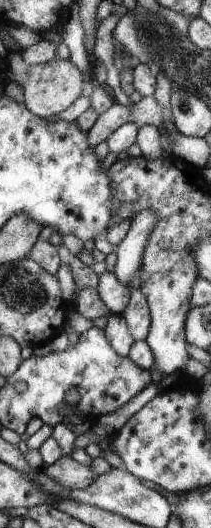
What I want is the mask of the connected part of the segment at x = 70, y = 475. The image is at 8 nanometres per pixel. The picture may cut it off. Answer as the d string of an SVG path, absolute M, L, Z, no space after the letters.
M71 456L61 457L51 465L44 465L43 469L51 479L72 490L85 489L96 479L91 466L81 465Z

